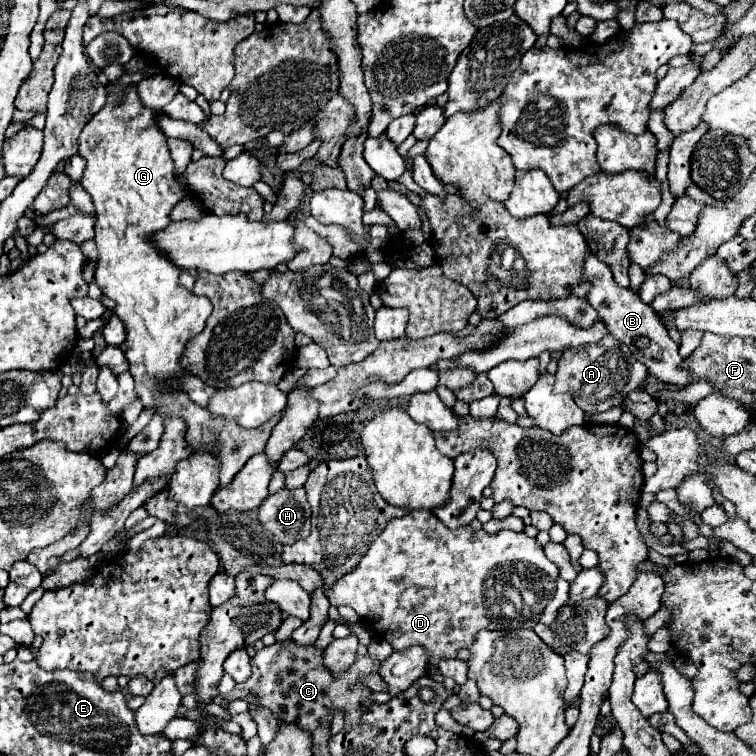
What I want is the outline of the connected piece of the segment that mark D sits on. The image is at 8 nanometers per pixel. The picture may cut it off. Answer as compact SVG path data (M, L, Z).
M416 509L400 519L390 519L386 529L376 537L376 541L370 545L370 549L366 551L364 559L358 563L356 571L344 575L344 579L336 581L336 585L332 587L324 587L324 595L328 595L330 605L340 607L340 605L348 605L352 607L362 619L368 619L372 623L372 631L382 635L392 647L394 651L404 651L410 645L424 645L430 651L430 669L428 673L436 673L436 663L442 657L456 657L456 651L462 647L470 647L474 641L474 635L480 629L534 629L534 625L544 623L550 625L556 619L556 611L568 601L568 581L558 577L558 567L544 555L542 547L536 543L536 539L530 539L526 533L512 533L512 531L500 531L496 535L488 535L486 531L474 531L470 529L470 525L458 527L458 529L450 529L444 527L444 523L440 523L440 519L436 519L436 515L428 509Z

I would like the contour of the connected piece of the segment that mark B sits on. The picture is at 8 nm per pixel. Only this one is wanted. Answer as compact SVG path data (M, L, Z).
M588 253L586 259L584 259L584 279L590 283L590 291L586 295L586 299L590 301L590 305L598 311L598 315L602 317L602 321L606 323L608 331L618 339L622 341L630 351L632 355L644 363L648 367L648 371L652 375L656 375L660 381L664 383L670 383L670 385L676 385L676 387L688 387L690 383L694 383L694 375L692 371L684 369L682 367L682 357L678 353L678 345L670 339L666 327L660 323L656 311L646 305L636 291L632 289L622 289L614 277L612 277L612 271L606 263L602 263L596 255Z

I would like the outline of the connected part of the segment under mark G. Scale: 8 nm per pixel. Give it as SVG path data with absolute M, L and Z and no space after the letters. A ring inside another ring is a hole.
M130 85L122 93L108 95L108 103L88 121L80 135L78 155L86 159L82 175L82 187L90 193L96 207L96 245L100 259L94 279L104 297L116 301L114 313L126 327L126 359L130 363L132 377L136 381L136 393L144 409L154 409L162 419L180 417L186 421L186 443L192 453L208 451L220 461L220 485L226 487L236 471L246 461L262 453L270 437L272 427L282 417L276 415L256 429L244 429L230 419L220 419L208 409L190 401L190 397L174 387L184 373L180 367L180 355L184 355L186 343L200 335L206 319L212 313L212 303L206 297L194 295L190 289L178 285L182 269L152 243L156 231L162 231L172 223L168 217L172 207L184 199L176 177L174 161L170 157L166 137L156 127L156 111L146 109L140 103L136 87ZM122 95L122 103L116 105L116 97Z

